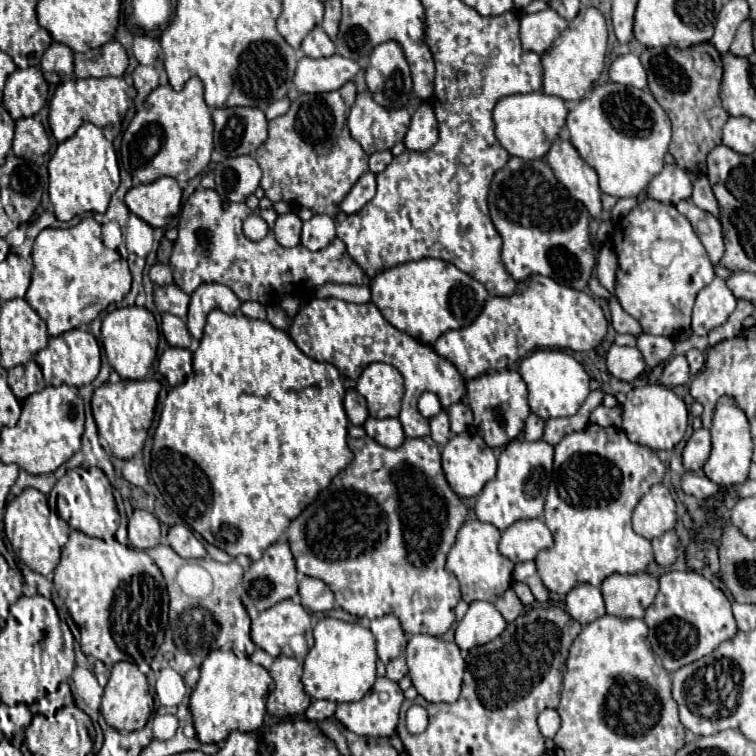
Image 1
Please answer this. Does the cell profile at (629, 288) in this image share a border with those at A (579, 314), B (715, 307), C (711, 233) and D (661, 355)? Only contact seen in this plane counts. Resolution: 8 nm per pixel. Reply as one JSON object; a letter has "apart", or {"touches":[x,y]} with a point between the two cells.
{"A":"apart","B":{"touches":[695,299]},"C":{"touches":[697,235]},"D":{"touches":[659,335]}}

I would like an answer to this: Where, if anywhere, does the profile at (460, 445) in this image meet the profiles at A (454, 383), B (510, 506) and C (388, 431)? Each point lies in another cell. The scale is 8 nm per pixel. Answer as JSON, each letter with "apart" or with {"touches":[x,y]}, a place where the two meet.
{"A":"apart","B":{"touches":[489,480]},"C":"apart"}

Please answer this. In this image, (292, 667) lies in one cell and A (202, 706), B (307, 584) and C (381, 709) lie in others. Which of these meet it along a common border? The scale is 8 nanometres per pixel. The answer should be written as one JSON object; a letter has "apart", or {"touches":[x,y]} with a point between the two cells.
{"A":{"touches":[269,693]},"B":"apart","C":"apart"}

